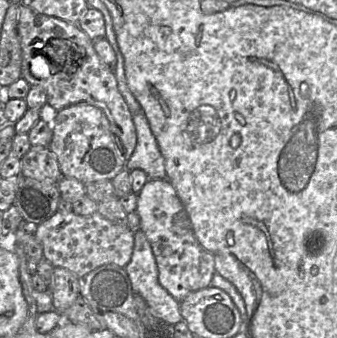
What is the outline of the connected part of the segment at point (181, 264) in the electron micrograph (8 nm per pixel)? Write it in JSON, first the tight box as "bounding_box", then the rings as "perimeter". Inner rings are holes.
{"bounding_box":[135,179,215,302],"perimeter":[[[148,179],[137,193],[135,210],[158,267],[161,286],[181,302],[190,293],[210,286],[215,273],[214,257],[197,241],[187,212],[167,179]]]}

